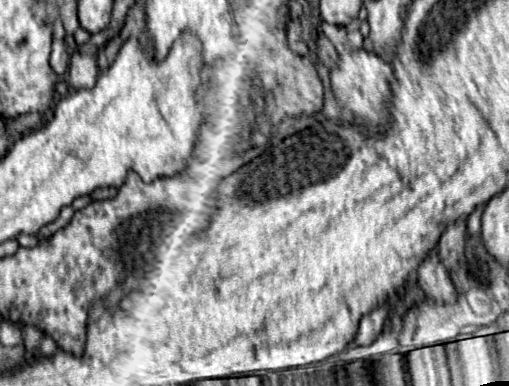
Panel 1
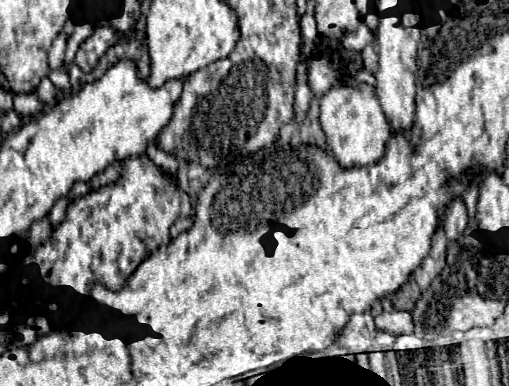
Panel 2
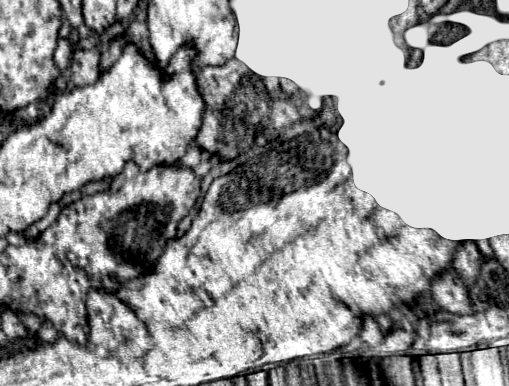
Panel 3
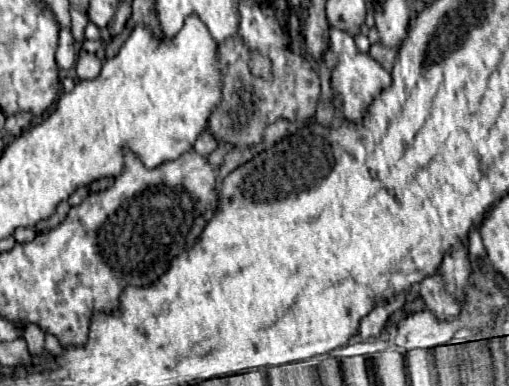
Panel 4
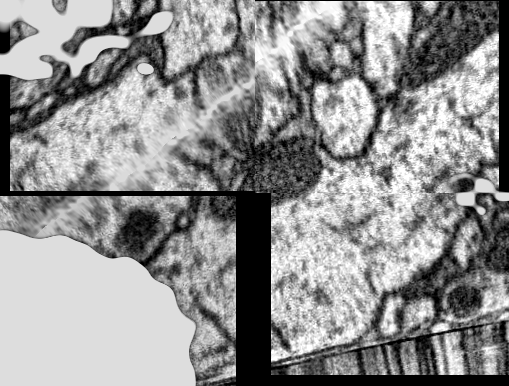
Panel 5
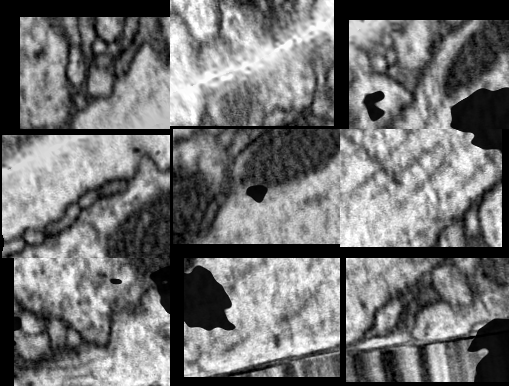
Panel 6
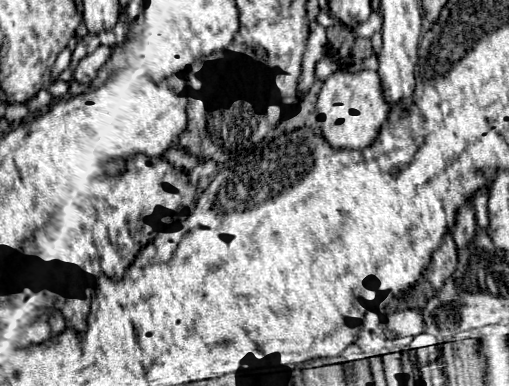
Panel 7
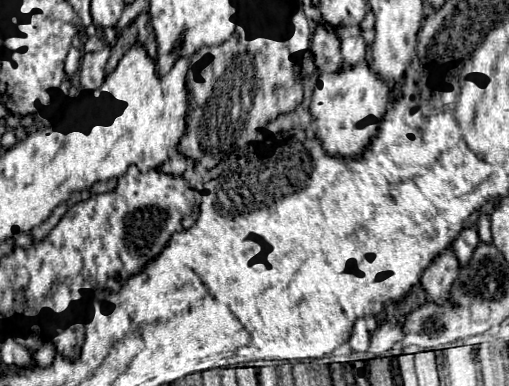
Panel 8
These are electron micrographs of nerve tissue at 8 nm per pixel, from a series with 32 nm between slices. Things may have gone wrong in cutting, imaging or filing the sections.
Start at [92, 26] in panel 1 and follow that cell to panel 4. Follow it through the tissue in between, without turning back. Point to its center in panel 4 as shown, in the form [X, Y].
[104, 4]

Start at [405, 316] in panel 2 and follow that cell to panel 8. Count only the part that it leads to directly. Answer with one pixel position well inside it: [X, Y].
[387, 336]

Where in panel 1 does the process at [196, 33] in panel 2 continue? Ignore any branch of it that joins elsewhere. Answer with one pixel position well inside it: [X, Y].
[194, 2]

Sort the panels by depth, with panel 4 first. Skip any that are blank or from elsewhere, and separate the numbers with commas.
4, 6, 1, 3, 8, 5, 7, 2

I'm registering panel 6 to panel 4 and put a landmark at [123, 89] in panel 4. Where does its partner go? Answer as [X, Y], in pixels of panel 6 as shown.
[139, 108]

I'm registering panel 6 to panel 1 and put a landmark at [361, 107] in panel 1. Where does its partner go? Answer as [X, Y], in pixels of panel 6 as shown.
[365, 128]

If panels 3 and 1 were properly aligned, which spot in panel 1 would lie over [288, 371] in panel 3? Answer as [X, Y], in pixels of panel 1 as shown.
[281, 379]

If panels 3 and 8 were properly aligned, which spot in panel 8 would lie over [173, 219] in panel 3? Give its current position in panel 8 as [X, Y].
[179, 217]

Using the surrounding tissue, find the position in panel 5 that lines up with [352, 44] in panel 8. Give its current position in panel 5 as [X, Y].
[339, 49]

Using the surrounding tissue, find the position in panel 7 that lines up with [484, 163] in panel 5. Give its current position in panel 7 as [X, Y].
[501, 170]

